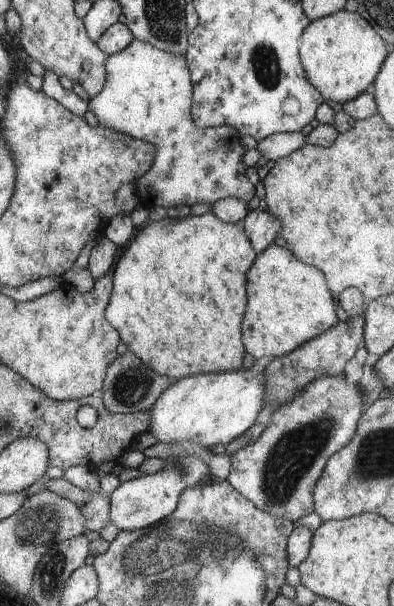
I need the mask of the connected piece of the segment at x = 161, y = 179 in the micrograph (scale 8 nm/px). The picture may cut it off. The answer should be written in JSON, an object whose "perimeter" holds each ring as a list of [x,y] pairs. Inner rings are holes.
{"perimeter":[[[133,39],[131,45],[120,53],[108,55],[108,78],[102,91],[88,100],[88,110],[95,114],[99,125],[117,130],[157,147],[152,168],[137,181],[137,195],[147,208],[163,206],[174,208],[179,204],[192,207],[196,203],[213,204],[226,199],[237,198],[249,202],[255,196],[255,185],[245,176],[243,154],[245,150],[233,150],[233,140],[242,136],[229,126],[197,128],[191,118],[192,86],[185,56],[159,50],[151,44]]]}

